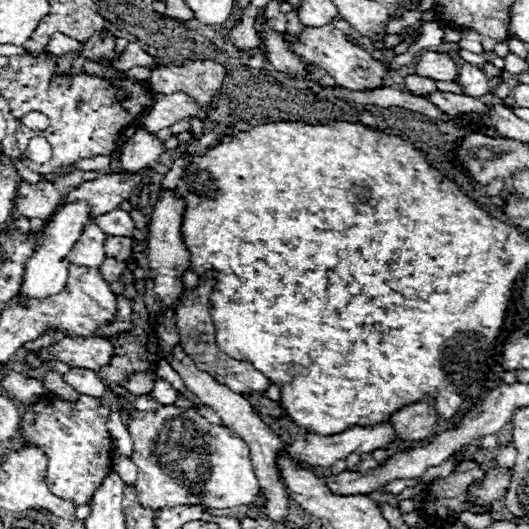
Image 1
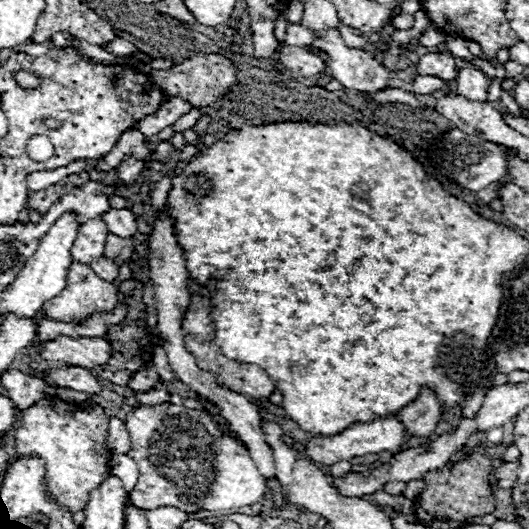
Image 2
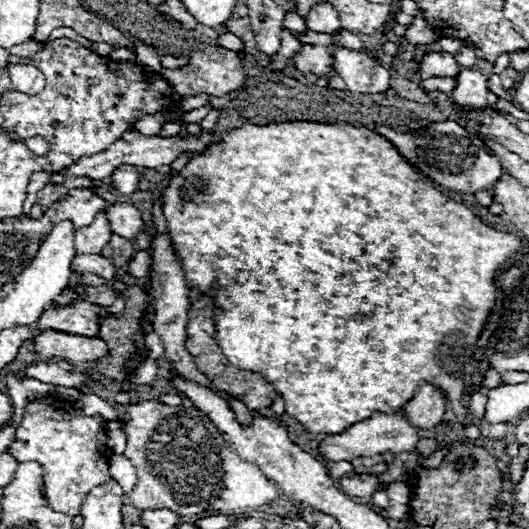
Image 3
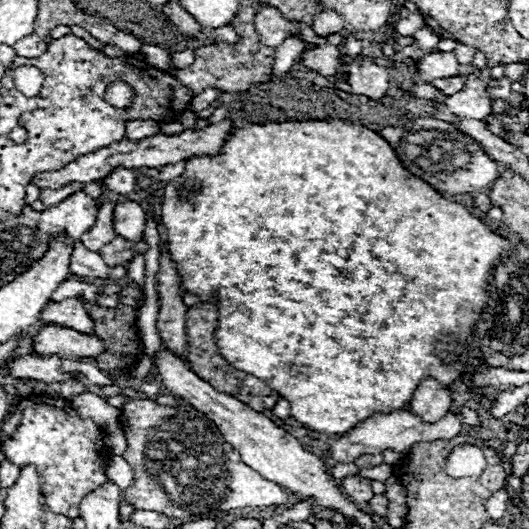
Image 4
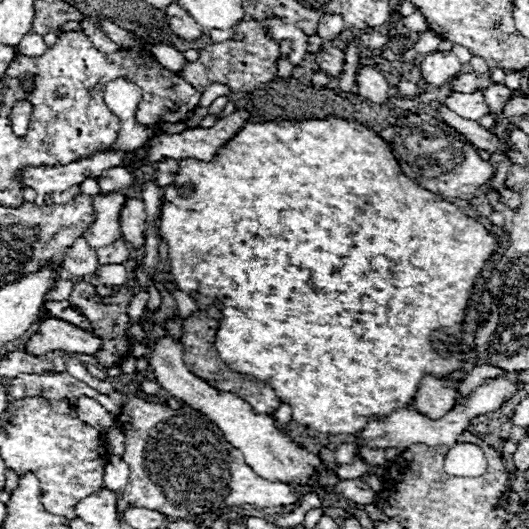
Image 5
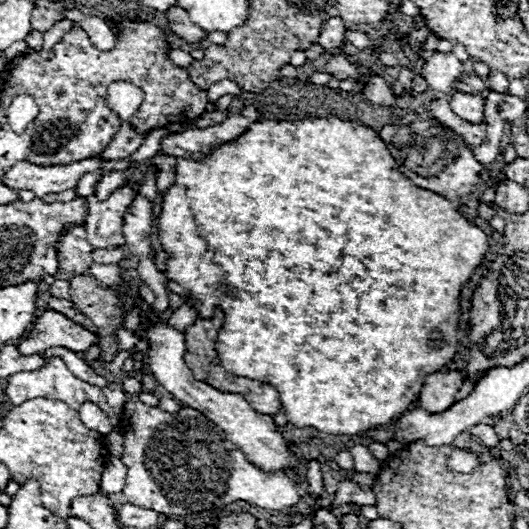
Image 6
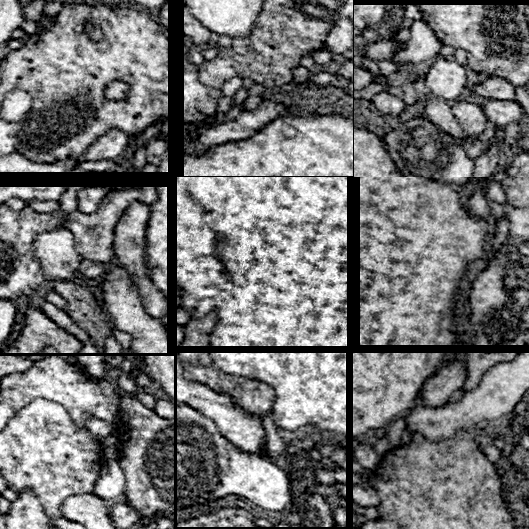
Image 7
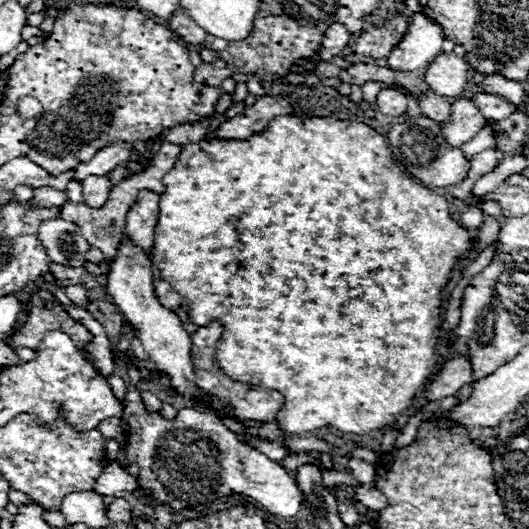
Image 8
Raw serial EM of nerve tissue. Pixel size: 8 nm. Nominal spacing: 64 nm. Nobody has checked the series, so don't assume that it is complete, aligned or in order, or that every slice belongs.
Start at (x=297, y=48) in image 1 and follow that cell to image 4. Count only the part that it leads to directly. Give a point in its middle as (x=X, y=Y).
(x=367, y=79)

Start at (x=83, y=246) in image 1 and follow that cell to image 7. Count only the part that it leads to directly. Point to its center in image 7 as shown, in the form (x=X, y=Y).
(x=94, y=234)

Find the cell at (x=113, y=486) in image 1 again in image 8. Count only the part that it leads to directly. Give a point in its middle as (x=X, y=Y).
(x=88, y=508)

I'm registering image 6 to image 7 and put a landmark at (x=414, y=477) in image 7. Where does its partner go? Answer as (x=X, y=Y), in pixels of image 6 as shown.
(x=415, y=478)

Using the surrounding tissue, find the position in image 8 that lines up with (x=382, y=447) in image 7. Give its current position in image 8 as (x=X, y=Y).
(x=383, y=448)

